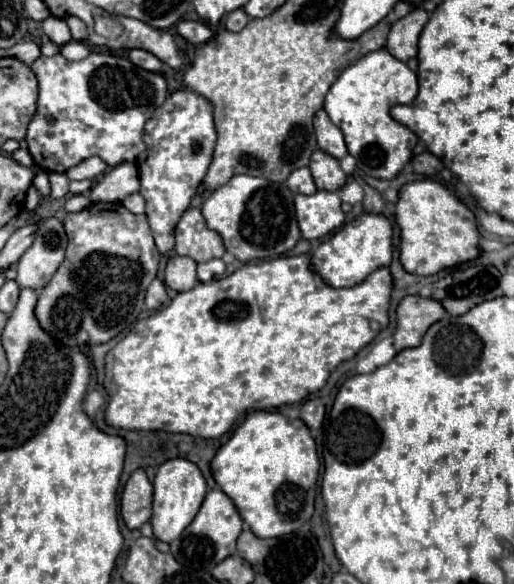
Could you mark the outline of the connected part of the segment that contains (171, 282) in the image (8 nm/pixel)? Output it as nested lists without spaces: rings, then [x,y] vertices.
[[[171,255],[165,265],[165,285],[173,291],[189,291],[197,283],[197,263],[189,257]]]

